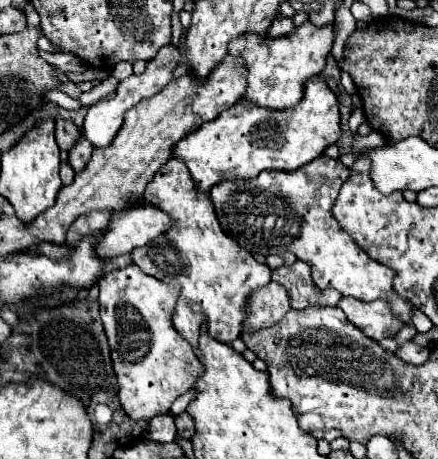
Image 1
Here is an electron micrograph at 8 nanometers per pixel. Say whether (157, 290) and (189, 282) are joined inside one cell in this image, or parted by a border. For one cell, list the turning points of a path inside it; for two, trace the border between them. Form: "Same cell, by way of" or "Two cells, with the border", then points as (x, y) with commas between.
Two cells, with the border (148, 273), (151, 277), (156, 277), (159, 281), (163, 281), (163, 283), (168, 284), (170, 287), (175, 286), (179, 288), (177, 304), (174, 306)

